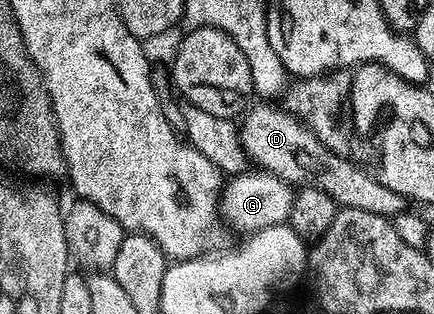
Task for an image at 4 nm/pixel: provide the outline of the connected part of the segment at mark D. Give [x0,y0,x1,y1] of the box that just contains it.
[239,101,406,217]

